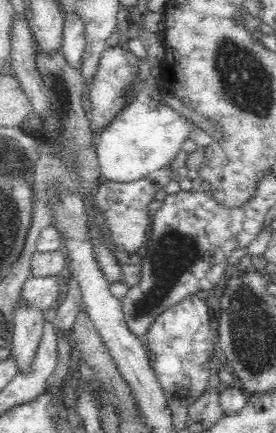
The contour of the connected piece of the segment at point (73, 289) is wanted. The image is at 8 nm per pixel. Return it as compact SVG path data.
M67 269L64 275L69 278L69 291L67 292L65 300L60 302L59 308L56 309L57 316L52 324L59 329L59 331L65 331L65 333L69 335L75 325L77 314L81 312L84 304L81 287L79 287L77 279L73 277L73 273Z

